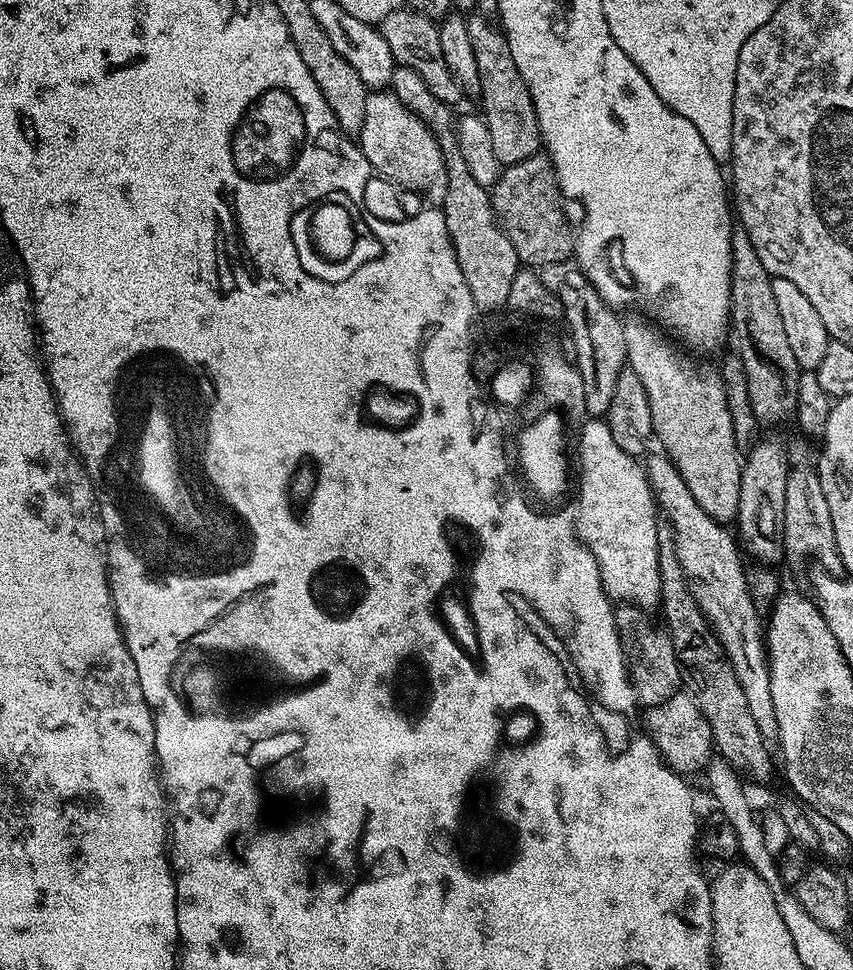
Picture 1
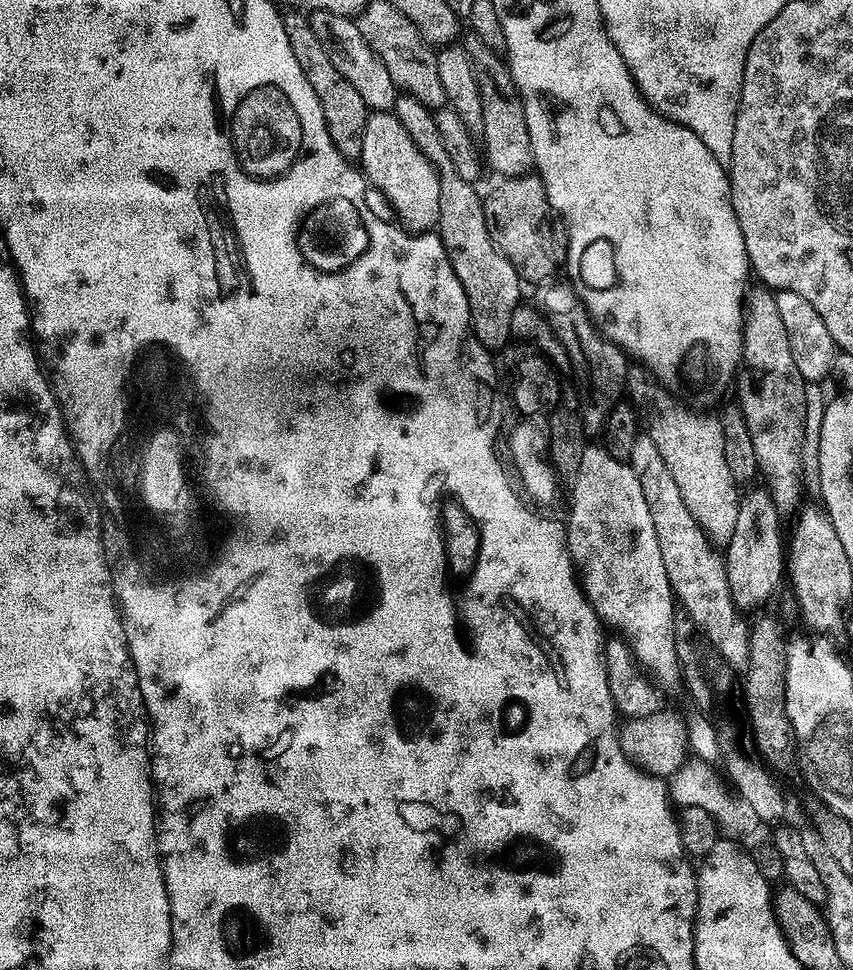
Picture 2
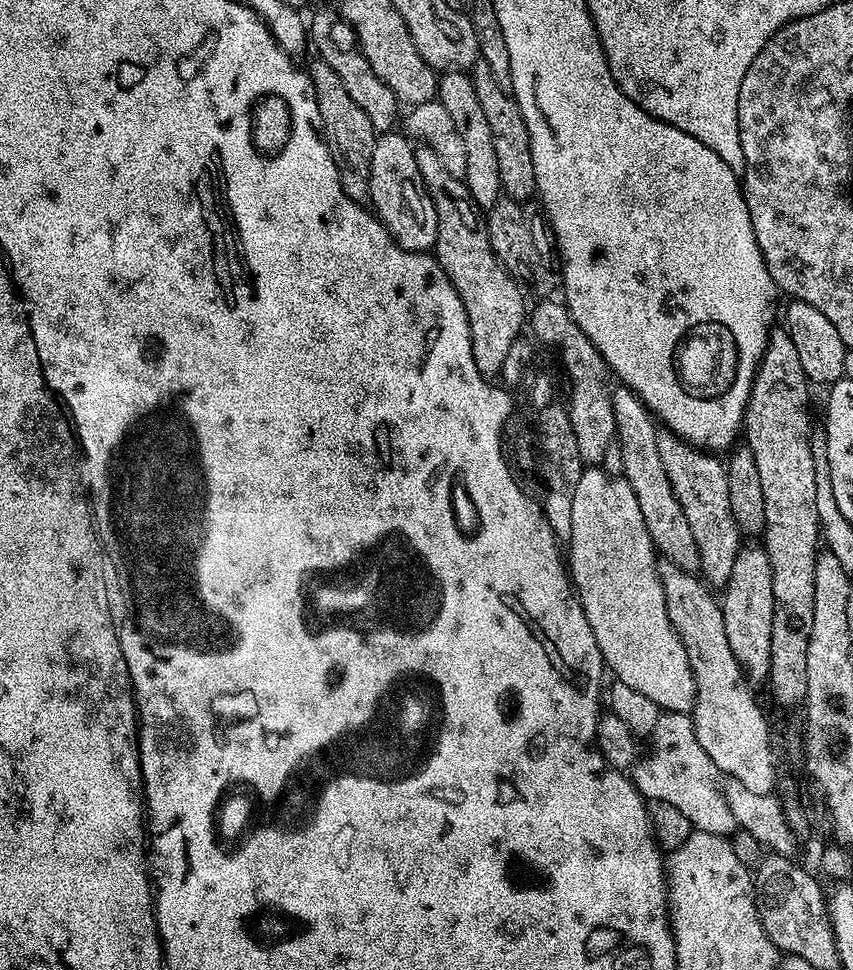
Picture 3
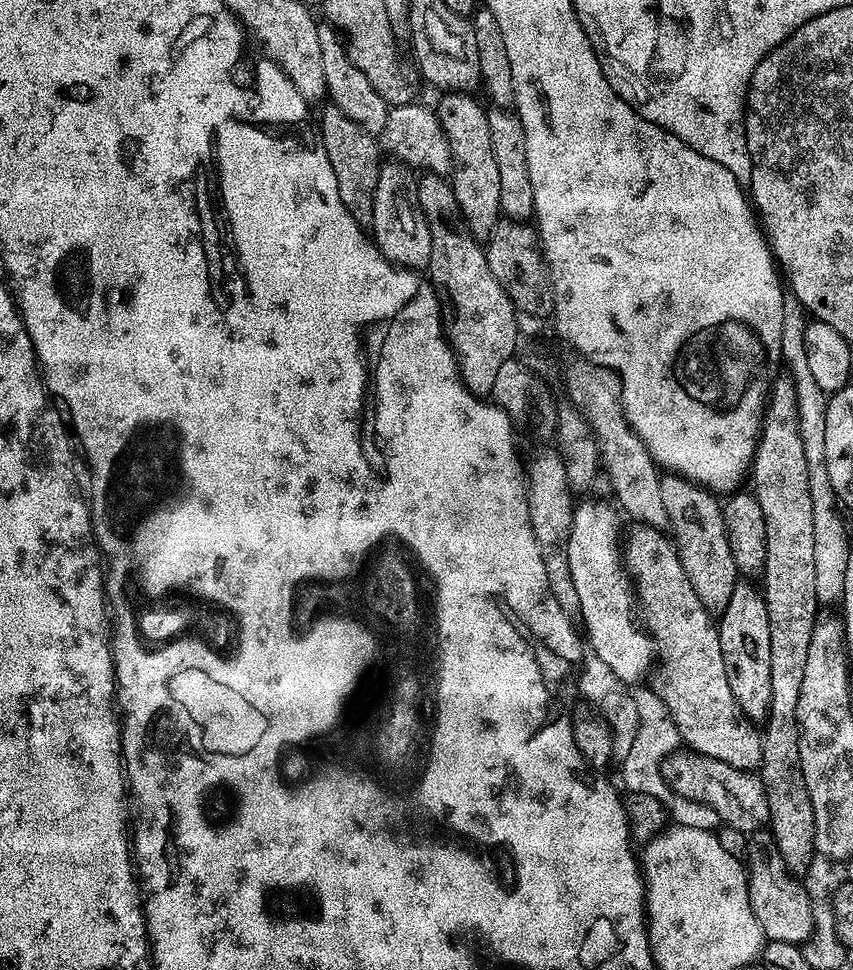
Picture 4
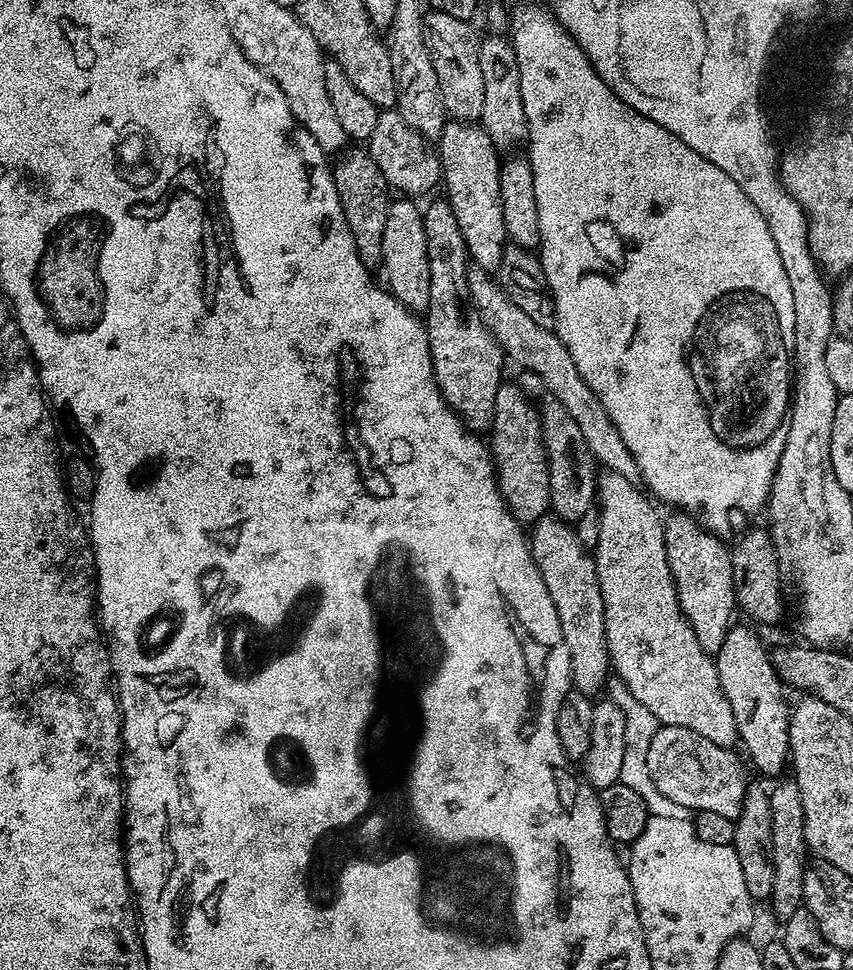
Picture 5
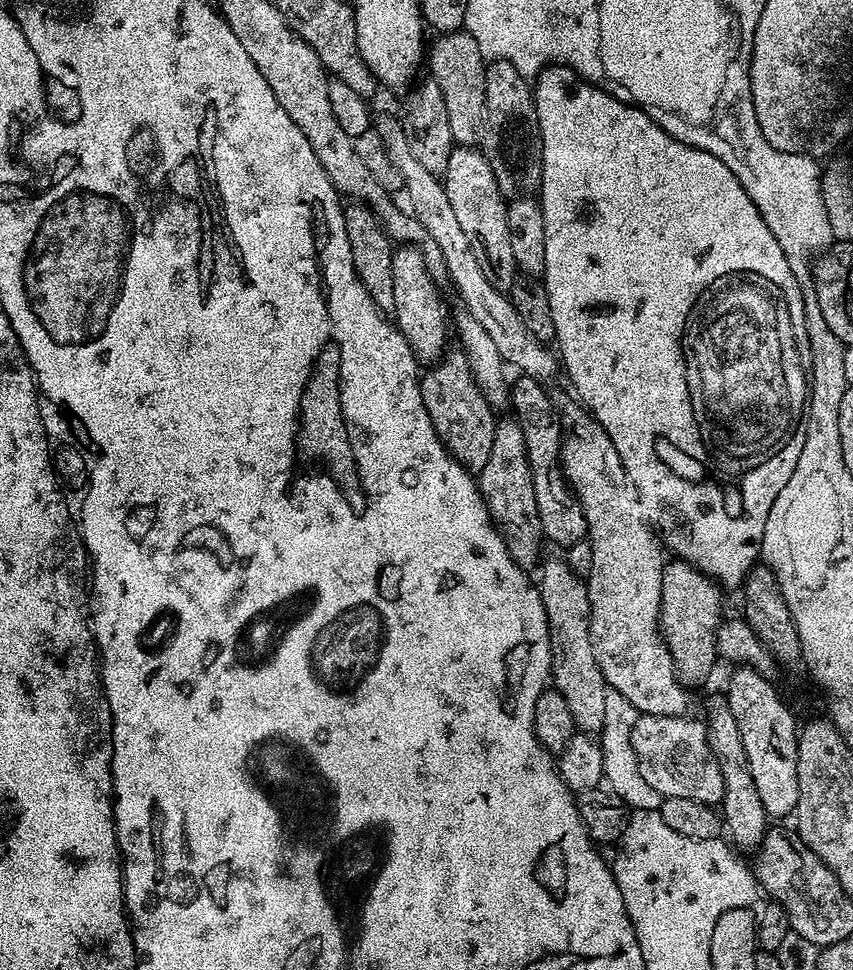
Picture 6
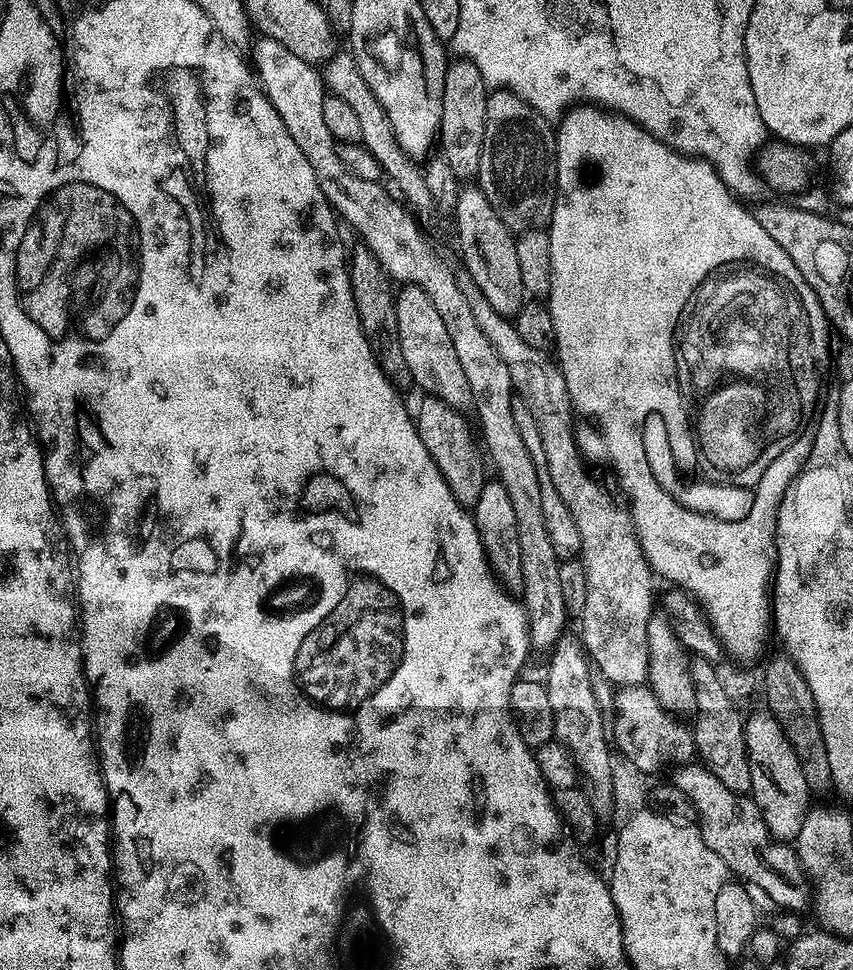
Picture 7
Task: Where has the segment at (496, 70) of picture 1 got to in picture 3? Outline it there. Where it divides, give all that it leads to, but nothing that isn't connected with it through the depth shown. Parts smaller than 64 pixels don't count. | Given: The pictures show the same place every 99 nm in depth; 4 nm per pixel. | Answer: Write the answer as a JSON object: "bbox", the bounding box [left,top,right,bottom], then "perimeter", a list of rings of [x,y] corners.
{"bbox":[471,62,537,201],"perimeter":[[[480,62],[471,69],[474,91],[478,94],[478,103],[482,106],[482,115],[490,125],[490,134],[494,137],[494,154],[498,157],[498,178],[503,195],[509,200],[531,201],[537,195],[534,178],[534,154],[530,150],[530,134],[526,130],[526,118],[516,105],[509,89],[498,86],[498,78],[490,66]]]}

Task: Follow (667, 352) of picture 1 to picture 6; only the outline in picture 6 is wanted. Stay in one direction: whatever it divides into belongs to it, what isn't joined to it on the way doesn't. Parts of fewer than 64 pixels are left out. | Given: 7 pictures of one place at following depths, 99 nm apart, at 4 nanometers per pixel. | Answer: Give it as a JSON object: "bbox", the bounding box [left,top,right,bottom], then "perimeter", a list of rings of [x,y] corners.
{"bbox":[659,558,723,688],"perimeter":[[[674,558],[665,563],[662,574],[662,602],[659,604],[660,633],[668,643],[680,683],[687,688],[702,685],[709,678],[714,664],[718,662],[716,630],[723,615],[721,593],[723,591],[715,580],[689,562]]]}

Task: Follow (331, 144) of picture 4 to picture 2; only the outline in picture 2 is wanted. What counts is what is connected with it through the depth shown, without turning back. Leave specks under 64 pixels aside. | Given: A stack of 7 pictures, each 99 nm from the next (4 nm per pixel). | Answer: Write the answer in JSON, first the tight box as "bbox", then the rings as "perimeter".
{"bbox":[283,10,370,161],"perimeter":[[[291,10],[283,13],[286,26],[286,39],[290,41],[290,50],[294,50],[294,58],[298,58],[298,66],[302,66],[302,74],[306,74],[306,82],[314,86],[314,94],[318,94],[318,102],[322,106],[322,118],[326,118],[326,130],[330,134],[330,142],[338,146],[338,154],[342,154],[347,160],[359,161],[362,154],[362,134],[366,134],[366,126],[370,110],[366,102],[358,95],[358,90],[338,74],[334,62],[322,50],[322,42],[318,34],[314,34],[312,21],[303,12]]]}

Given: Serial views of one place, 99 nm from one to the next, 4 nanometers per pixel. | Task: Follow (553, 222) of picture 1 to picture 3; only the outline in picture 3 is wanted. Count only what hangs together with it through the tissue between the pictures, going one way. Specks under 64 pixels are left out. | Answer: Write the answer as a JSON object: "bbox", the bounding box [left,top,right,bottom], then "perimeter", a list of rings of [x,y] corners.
{"bbox":[486,198,558,298],"perimeter":[[[502,198],[494,207],[487,209],[486,227],[488,229],[488,241],[498,258],[498,262],[514,277],[517,284],[523,286],[529,293],[532,291],[536,298],[548,298],[555,293],[552,292],[555,288],[557,291],[558,252],[554,247],[552,229],[539,203]]]}

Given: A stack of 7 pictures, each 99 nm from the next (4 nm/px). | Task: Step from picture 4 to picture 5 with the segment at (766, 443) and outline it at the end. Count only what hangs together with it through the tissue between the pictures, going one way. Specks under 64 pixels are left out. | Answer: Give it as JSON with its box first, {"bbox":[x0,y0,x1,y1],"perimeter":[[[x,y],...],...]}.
{"bbox":[768,778,810,922],"perimeter":[[[780,778],[768,792],[768,801],[772,811],[772,861],[774,862],[774,886],[770,897],[772,912],[786,922],[801,911],[804,903],[804,870],[806,861],[804,855],[809,855],[810,849],[804,841],[804,815],[802,814],[802,796],[795,779]]]}

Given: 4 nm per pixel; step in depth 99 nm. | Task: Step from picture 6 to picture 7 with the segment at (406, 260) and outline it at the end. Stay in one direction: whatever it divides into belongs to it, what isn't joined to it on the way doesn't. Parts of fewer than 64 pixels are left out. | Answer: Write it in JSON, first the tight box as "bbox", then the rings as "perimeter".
{"bbox":[396,284,471,406],"perimeter":[[[413,284],[403,285],[396,292],[396,309],[398,310],[398,346],[402,350],[402,358],[406,358],[406,366],[412,375],[413,385],[431,396],[446,400],[457,406],[471,405],[470,386],[466,383],[466,373],[458,363],[458,354],[454,354],[454,342],[450,342],[442,317],[430,302],[426,290]]]}

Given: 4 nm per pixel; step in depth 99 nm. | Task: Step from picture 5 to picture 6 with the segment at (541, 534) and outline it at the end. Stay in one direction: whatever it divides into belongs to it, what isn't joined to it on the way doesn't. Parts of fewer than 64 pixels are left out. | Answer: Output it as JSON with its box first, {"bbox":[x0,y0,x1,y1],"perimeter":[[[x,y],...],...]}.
{"bbox":[538,559,608,734],"perimeter":[[[545,559],[539,565],[540,580],[538,576],[538,587],[542,598],[542,606],[546,610],[548,637],[552,647],[552,675],[550,680],[556,691],[562,694],[562,698],[566,698],[566,706],[570,708],[570,714],[576,723],[577,729],[581,732],[596,734],[599,733],[600,727],[604,725],[604,705],[608,685],[604,682],[604,675],[598,666],[598,658],[594,654],[594,646],[590,638],[588,586],[581,577],[574,574],[574,570],[570,570],[567,559],[547,560]]]}

